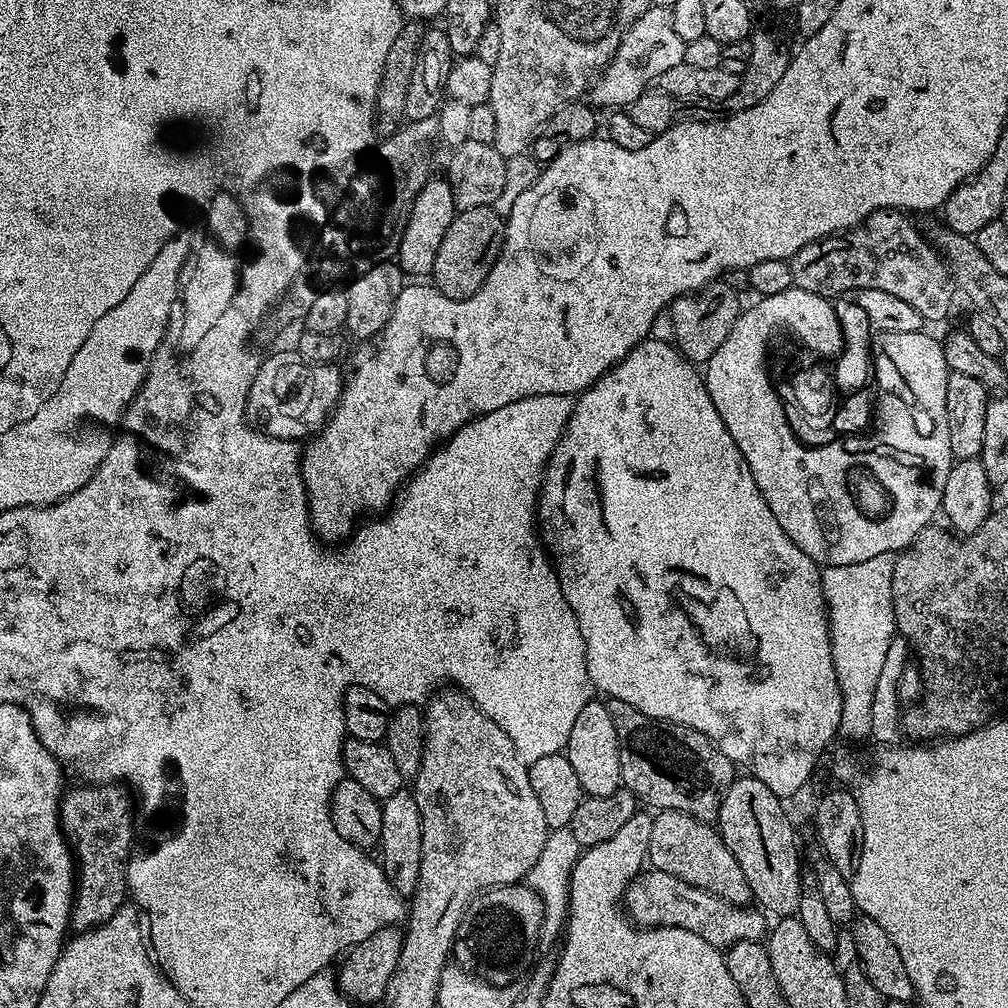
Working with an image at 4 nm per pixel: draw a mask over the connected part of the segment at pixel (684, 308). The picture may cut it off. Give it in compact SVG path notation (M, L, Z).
M713 282L695 294L680 296L670 306L670 322L676 335L674 344L693 364L707 365L708 359L726 342L730 330L734 330L736 319L742 311L742 303L728 282Z

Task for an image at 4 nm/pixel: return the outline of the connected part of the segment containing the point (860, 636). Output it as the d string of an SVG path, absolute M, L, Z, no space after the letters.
M891 555L866 558L866 562L854 562L850 566L825 567L820 573L824 605L828 607L828 629L832 639L832 657L838 686L842 694L842 718L839 735L848 740L868 740L870 730L870 706L874 706L874 690L881 687L880 675L888 664L888 651L892 639L897 639L896 615L892 601L892 575L894 559Z

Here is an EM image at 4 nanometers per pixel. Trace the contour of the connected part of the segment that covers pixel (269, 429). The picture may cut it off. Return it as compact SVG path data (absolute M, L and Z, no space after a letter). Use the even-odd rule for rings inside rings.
M280 350L275 354L277 356L261 363L256 370L256 377L252 379L248 415L251 423L267 436L279 440L307 441L319 433L335 412L340 396L344 393L345 373L340 373L335 363L309 362L288 350Z

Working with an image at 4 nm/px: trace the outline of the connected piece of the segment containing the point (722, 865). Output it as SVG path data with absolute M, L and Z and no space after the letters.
M673 808L657 811L652 821L654 834L650 834L647 863L655 871L674 874L674 878L682 878L682 882L690 882L690 886L698 886L731 904L748 906L753 903L750 882L746 882L738 858L730 854L726 842L713 825L711 828L703 819Z

